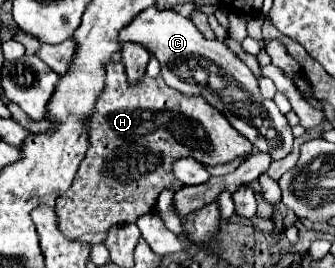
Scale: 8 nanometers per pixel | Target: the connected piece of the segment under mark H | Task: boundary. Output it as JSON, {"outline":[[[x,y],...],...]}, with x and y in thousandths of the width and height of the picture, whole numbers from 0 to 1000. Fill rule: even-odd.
{"outline":[[[355,228],[325,235],[313,257],[313,332],[266,444],[272,541],[218,690],[164,757],[182,869],[212,892],[254,869],[301,869],[337,840],[403,832],[421,802],[463,780],[487,705],[540,705],[540,683],[504,638],[528,578],[564,578],[612,616],[666,616],[755,571],[755,541],[594,354],[552,362],[516,340],[481,280],[385,317],[373,250]]]}

